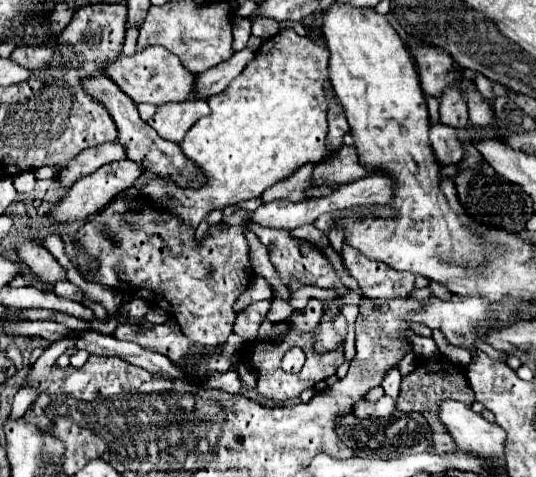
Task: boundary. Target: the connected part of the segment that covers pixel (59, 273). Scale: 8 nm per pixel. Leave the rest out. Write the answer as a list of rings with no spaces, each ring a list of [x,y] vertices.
[[[24,242],[18,246],[18,258],[42,280],[42,284],[56,284],[58,280],[66,278],[66,272],[60,264],[52,258],[52,254],[32,242]]]

